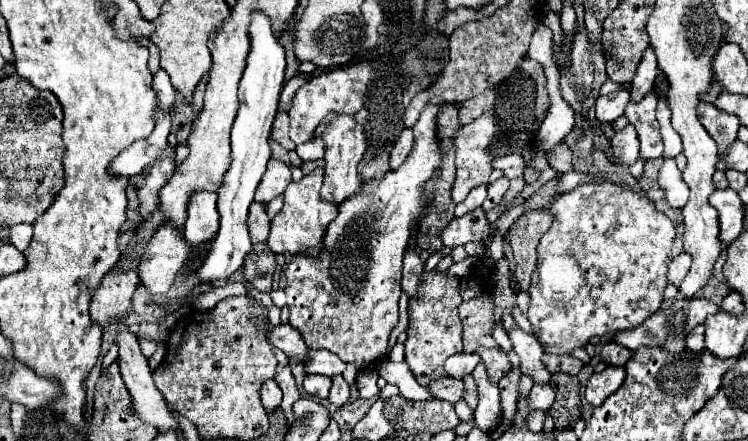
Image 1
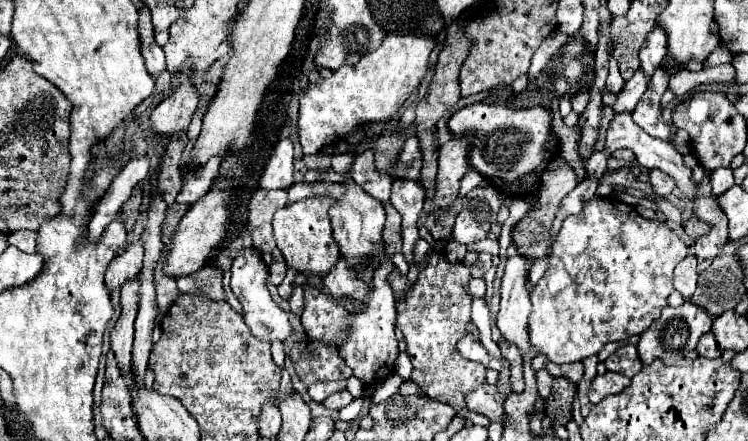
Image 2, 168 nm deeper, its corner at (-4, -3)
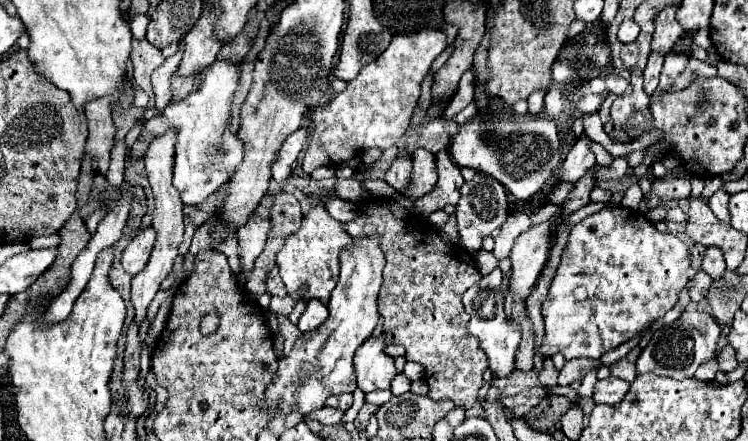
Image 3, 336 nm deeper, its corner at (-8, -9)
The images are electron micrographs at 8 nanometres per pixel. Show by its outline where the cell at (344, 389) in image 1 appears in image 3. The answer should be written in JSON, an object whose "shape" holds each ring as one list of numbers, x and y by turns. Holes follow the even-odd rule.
{"shape":[[322,407,322,409,318,409,318,411,310,411,306,417,304,417,304,421,306,419,314,419,314,421,318,421,318,423,322,423,322,425,336,425,340,419,342,419,342,411,340,409,332,409,332,407]]}

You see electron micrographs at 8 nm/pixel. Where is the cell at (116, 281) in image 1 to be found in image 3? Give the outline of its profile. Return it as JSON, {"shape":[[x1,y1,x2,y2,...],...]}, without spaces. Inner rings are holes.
{"shape":[[146,227,124,249,124,253,122,253,122,265,124,265,124,269,130,275,136,275,136,273,140,273,146,267,154,241,156,241,156,231,152,227]]}

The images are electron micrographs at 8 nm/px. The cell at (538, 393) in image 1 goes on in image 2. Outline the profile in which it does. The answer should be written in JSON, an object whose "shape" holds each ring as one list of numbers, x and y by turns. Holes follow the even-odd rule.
{"shape":[[540,369,540,371,536,373,536,381,538,381,538,393,540,393,540,397,542,397,542,399,544,399,544,397,550,397,554,377,550,377,550,373,548,373,546,369]]}

